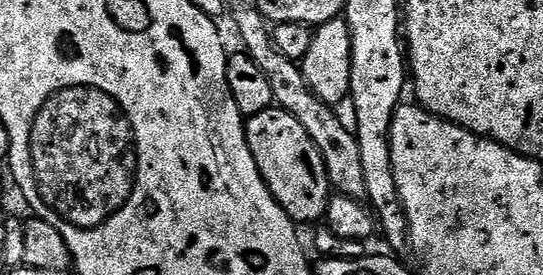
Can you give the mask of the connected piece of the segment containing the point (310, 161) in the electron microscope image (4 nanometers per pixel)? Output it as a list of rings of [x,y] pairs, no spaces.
[[[279,106],[270,107],[247,119],[246,139],[262,178],[286,214],[299,225],[321,221],[332,199],[332,185],[319,150],[298,119]]]

